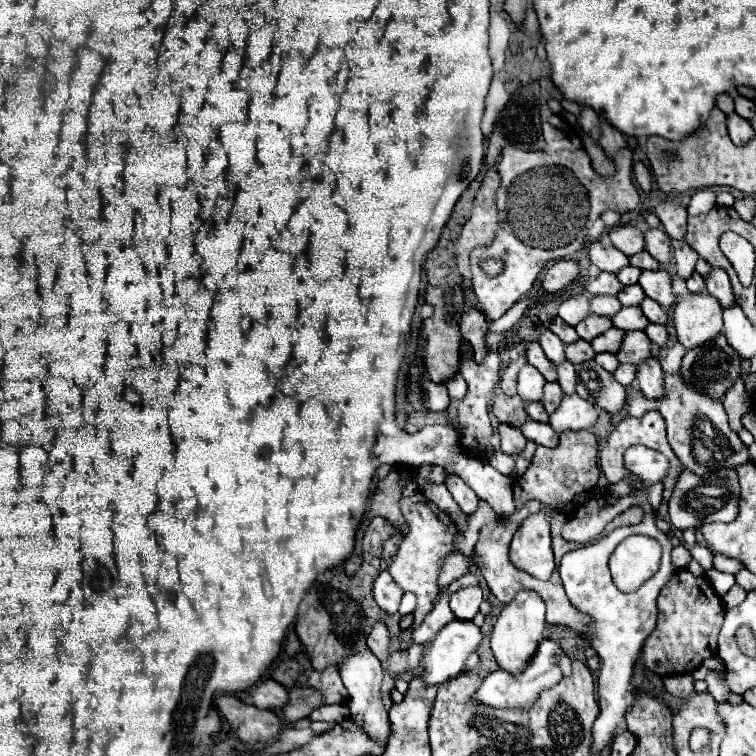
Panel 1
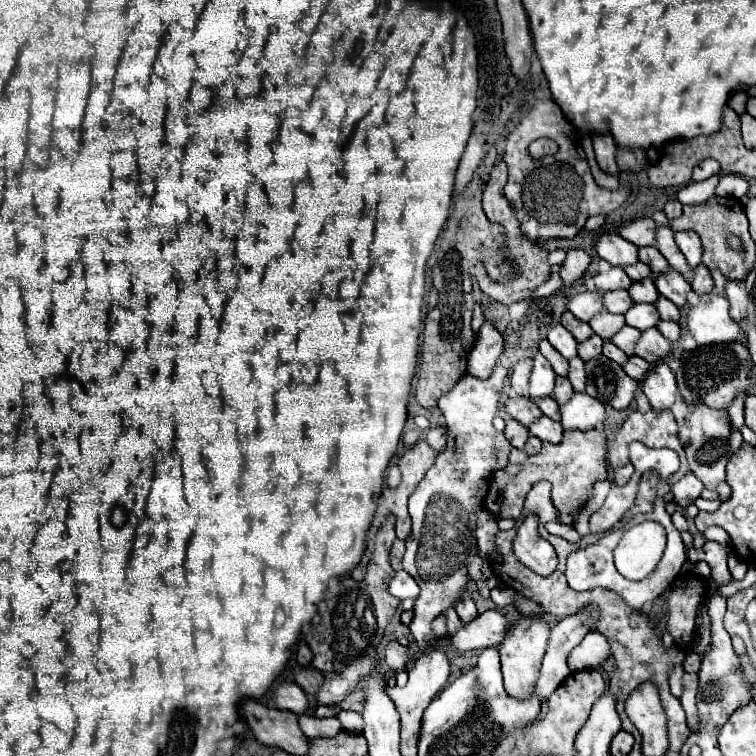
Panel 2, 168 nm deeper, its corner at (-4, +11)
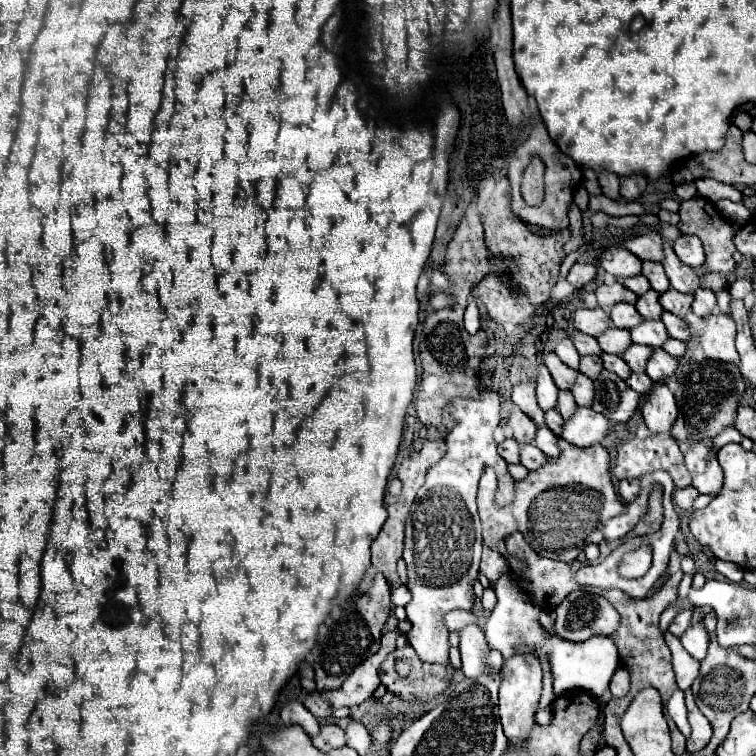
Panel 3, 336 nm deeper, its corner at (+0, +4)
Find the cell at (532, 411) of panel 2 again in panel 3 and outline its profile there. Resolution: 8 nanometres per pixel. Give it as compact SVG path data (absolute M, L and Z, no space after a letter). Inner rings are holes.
M519 408L511 412L511 416L507 418L507 424L511 426L513 438L517 442L533 442L535 432L537 432L537 424L527 414L523 414Z

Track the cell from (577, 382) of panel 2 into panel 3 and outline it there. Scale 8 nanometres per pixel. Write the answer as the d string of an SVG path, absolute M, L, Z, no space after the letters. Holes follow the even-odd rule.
M579 374L571 392L575 396L577 406L591 406L591 402L593 402L593 380L589 376Z

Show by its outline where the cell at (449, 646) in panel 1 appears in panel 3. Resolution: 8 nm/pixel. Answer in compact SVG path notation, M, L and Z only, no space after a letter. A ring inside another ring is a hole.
M509 574L501 576L495 582L493 590L497 594L497 606L483 626L485 640L491 650L499 650L503 654L503 658L511 658L513 654L519 654L519 652L545 654L551 664L553 688L555 688L557 696L567 690L573 690L573 688L579 688L579 690L583 688L583 690L591 692L593 696L601 696L607 690L609 680L611 680L615 668L619 666L619 654L609 636L593 636L593 638L589 638L585 642L577 642L577 644L561 640L555 634L547 634L541 628L541 624L537 620L537 616L541 612L539 606L531 604L529 596L519 590L513 576L509 576Z

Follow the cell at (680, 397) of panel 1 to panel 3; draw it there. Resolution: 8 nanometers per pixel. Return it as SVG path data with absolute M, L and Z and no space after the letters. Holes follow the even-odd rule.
M707 440L687 446L685 466L693 478L693 486L699 494L717 496L723 488L723 472L717 462L717 454Z

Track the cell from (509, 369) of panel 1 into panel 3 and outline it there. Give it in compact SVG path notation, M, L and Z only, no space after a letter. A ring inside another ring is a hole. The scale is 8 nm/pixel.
M529 380L529 382L519 382L515 388L513 388L513 394L511 394L511 400L531 418L535 420L537 426L543 426L545 420L543 420L543 410L539 408L537 400L535 400L535 382Z

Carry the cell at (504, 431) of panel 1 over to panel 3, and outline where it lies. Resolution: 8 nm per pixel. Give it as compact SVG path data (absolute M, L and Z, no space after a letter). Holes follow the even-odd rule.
M507 438L499 444L499 454L503 456L505 462L519 464L519 442L515 438Z

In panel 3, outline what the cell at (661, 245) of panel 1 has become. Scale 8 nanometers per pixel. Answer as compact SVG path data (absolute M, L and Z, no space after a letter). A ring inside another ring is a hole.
M669 242L663 244L663 252L665 252L665 258L663 258L661 264L665 268L665 274L667 274L669 282L671 282L671 288L675 288L679 292L693 294L701 284L695 270L691 266L685 266L683 262L679 262L679 258L675 256L673 246Z

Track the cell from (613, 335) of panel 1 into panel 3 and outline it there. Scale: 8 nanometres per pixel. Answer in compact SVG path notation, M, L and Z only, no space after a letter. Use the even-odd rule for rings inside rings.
M631 344L625 352L623 352L623 360L629 364L629 368L633 372L643 372L645 370L645 364L651 356L651 350L653 348L647 348L647 346L641 346L641 344Z

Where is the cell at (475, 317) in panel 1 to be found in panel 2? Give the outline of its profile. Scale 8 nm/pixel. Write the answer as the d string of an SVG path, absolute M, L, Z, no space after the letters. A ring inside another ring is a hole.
M483 323L468 356L467 373L480 379L491 377L503 349L503 337L491 323Z

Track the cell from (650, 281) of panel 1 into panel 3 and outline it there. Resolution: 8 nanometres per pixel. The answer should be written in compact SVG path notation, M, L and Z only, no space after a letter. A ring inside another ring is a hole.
M669 288L667 292L659 294L659 302L665 310L673 312L675 316L679 318L685 318L687 310L691 308L691 302L693 302L693 294L681 294L681 292L675 292L675 288Z

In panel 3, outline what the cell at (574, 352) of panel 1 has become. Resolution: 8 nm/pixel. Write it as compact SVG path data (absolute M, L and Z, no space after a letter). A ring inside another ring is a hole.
M581 356L581 364L579 364L579 372L583 372L589 378L597 378L599 372L603 370L603 364L599 360L599 356Z

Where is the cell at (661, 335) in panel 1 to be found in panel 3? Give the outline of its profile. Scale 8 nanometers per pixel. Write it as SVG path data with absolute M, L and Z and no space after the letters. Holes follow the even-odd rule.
M667 338L667 340L665 340L665 344L663 344L663 350L665 350L667 354L671 354L671 356L679 358L679 356L683 356L683 354L685 354L685 342L675 340L675 338Z

